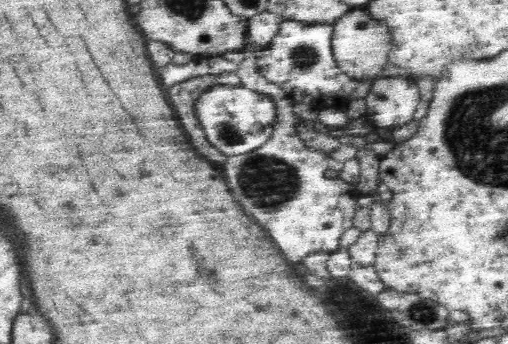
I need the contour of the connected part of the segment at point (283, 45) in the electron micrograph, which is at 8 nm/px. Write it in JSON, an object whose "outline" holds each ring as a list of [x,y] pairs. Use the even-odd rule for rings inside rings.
{"outline":[[[283,20],[278,34],[265,47],[254,50],[257,73],[284,89],[294,102],[307,102],[314,109],[344,109],[352,100],[368,96],[376,78],[356,80],[336,64],[331,49],[330,24],[304,25]]]}

